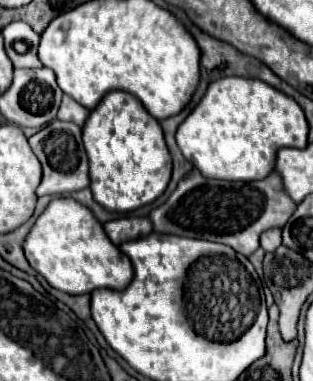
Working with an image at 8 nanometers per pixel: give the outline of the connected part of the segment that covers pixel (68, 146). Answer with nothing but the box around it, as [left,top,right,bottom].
[28,120,90,196]

